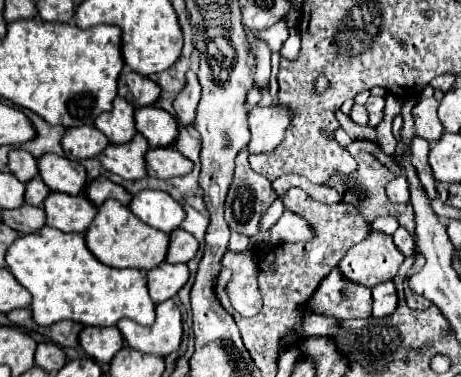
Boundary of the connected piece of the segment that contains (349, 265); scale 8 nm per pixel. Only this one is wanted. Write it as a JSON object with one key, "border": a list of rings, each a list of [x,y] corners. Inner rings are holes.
{"border":[[[372,230],[366,240],[358,242],[340,260],[340,272],[360,284],[378,284],[392,280],[398,272],[398,264],[404,262],[404,254],[398,252],[392,236]]]}

